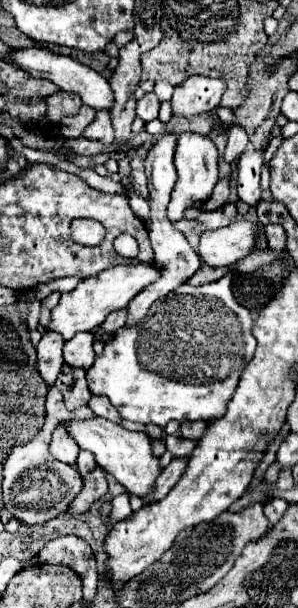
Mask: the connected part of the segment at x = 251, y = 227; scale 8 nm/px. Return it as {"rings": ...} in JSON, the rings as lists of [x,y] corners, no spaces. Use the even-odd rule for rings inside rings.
{"rings":[[[248,219],[232,221],[228,227],[206,231],[200,237],[200,259],[210,267],[230,267],[256,251],[260,225]]]}

